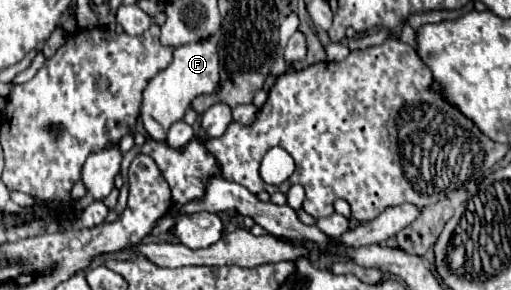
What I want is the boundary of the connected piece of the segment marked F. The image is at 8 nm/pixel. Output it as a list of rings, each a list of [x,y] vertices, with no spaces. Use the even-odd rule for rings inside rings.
[[[198,41],[198,43],[184,43],[174,49],[174,57],[170,65],[160,71],[146,87],[142,99],[142,121],[146,133],[156,139],[164,141],[166,133],[172,123],[182,121],[186,109],[190,107],[192,99],[198,95],[208,95],[218,91],[220,87],[220,59],[218,59],[218,45],[212,41]]]

